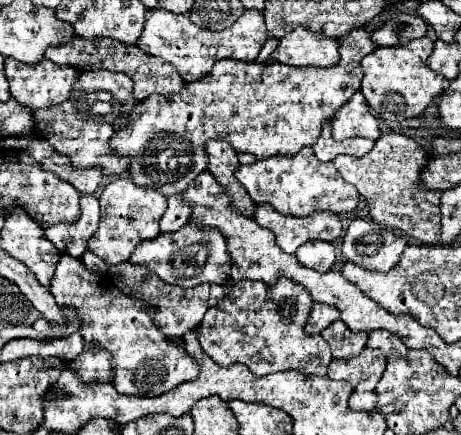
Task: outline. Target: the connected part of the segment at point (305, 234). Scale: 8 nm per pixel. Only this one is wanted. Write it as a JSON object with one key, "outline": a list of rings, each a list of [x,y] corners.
{"outline":[[[256,205],[252,219],[270,229],[276,235],[276,243],[286,253],[296,253],[300,245],[312,239],[320,241],[336,241],[342,233],[342,221],[332,211],[316,211],[316,215],[294,217],[294,215],[280,215],[274,207]]]}

